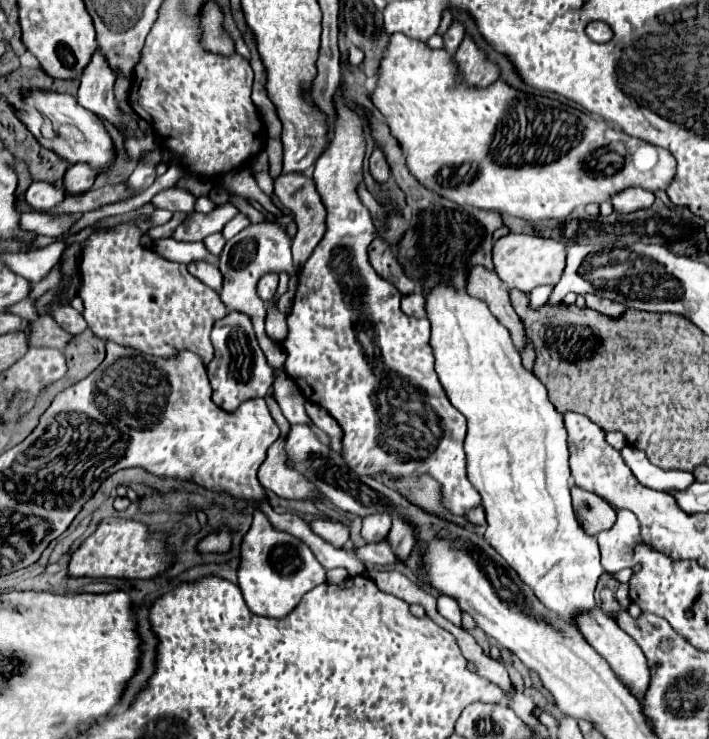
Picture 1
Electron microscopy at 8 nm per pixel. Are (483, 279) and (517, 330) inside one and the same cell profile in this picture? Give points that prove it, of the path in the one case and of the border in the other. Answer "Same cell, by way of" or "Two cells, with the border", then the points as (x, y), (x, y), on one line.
Same cell, by way of (499, 304)

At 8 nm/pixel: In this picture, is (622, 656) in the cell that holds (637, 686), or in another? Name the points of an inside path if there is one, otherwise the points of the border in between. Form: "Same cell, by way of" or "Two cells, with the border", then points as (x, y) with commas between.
Same cell, by way of (638, 670)

